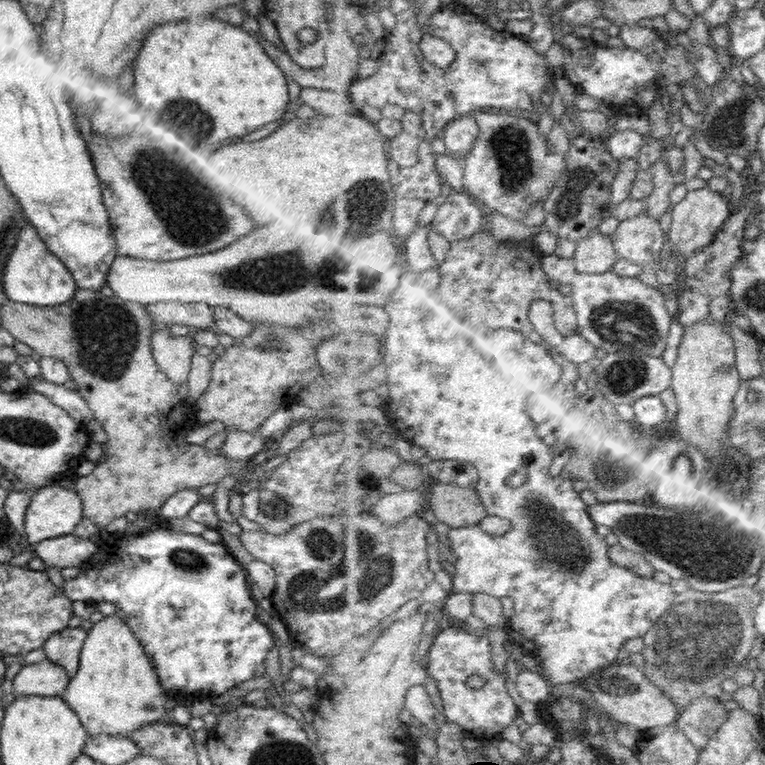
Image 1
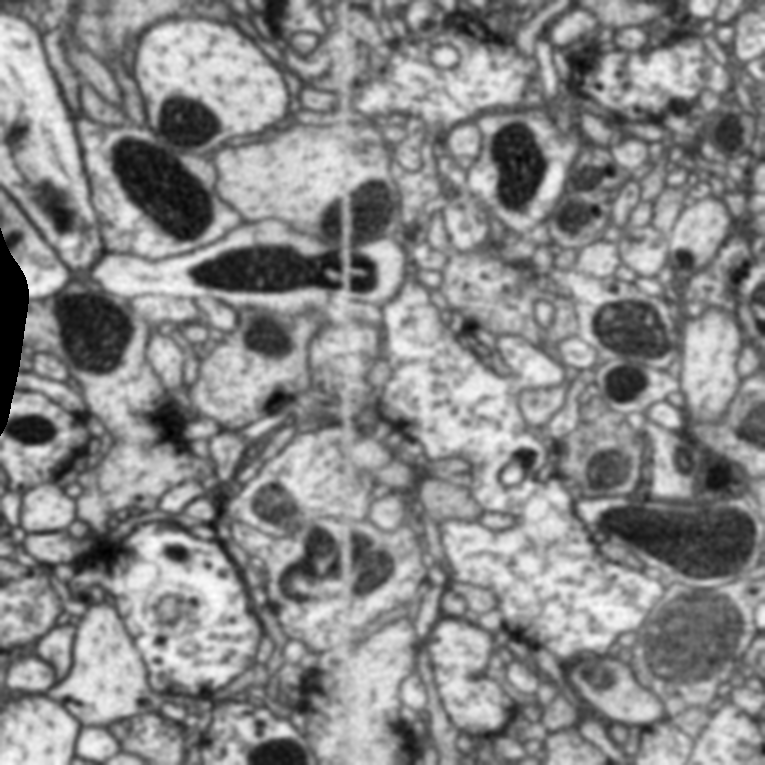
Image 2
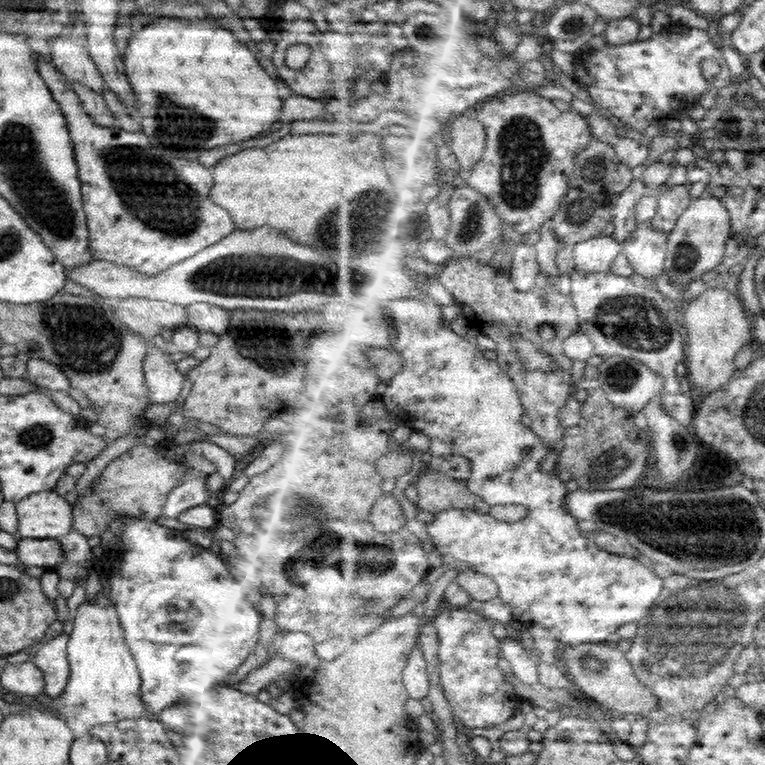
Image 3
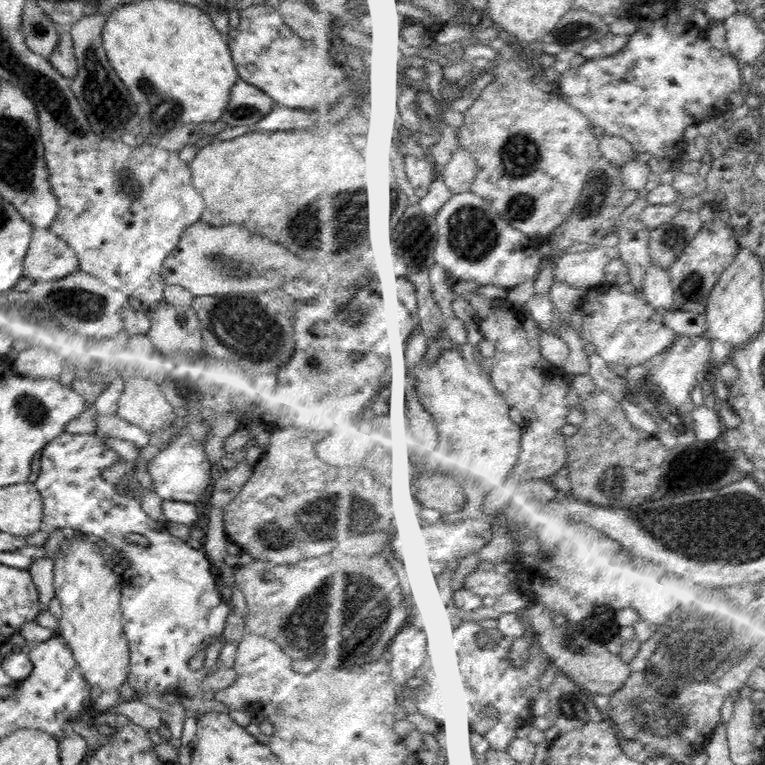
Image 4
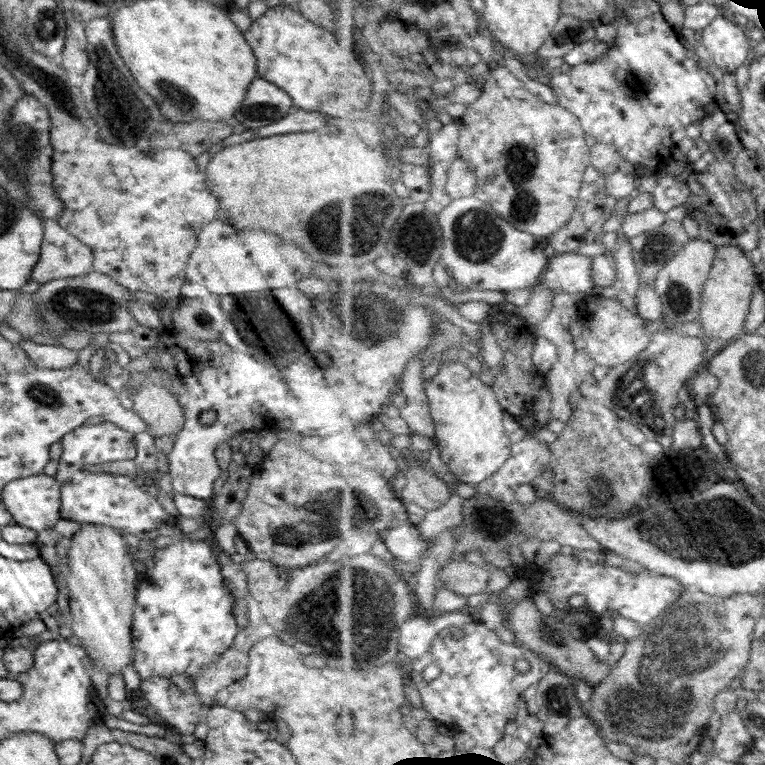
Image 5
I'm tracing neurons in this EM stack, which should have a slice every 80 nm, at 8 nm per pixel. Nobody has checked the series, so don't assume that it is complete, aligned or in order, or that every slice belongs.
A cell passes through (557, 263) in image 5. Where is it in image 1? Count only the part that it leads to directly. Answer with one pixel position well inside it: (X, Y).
(597, 255)

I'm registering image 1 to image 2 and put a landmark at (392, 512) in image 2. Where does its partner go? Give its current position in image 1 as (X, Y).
(397, 515)

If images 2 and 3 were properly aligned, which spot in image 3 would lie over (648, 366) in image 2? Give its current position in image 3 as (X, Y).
(650, 359)

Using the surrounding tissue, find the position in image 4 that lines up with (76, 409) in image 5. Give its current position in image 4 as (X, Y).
(55, 415)

